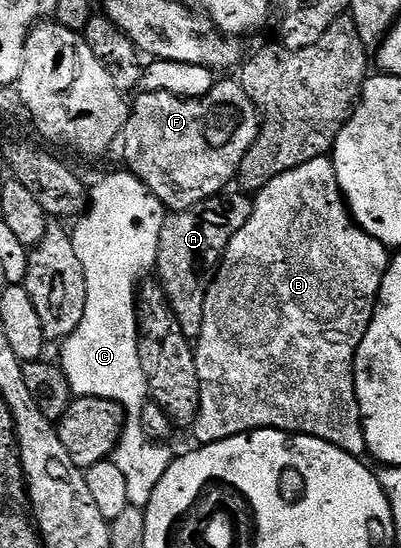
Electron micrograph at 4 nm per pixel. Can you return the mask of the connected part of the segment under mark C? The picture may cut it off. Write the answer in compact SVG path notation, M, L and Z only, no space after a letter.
M124 173L109 174L102 182L91 186L87 209L76 219L77 227L72 227L75 253L79 255L79 264L83 264L83 272L87 276L87 308L83 308L83 320L79 328L75 328L73 335L60 343L59 365L67 376L74 395L111 400L125 410L125 427L121 439L113 449L111 460L115 468L123 472L129 505L143 508L151 500L151 492L155 492L159 480L163 480L163 472L167 472L175 457L172 445L152 442L143 432L141 413L145 410L151 395L147 376L143 376L143 364L139 360L137 347L137 291L139 283L148 275L145 273L148 270L150 273L156 267L159 232L163 232L167 211L163 203L133 173Z

